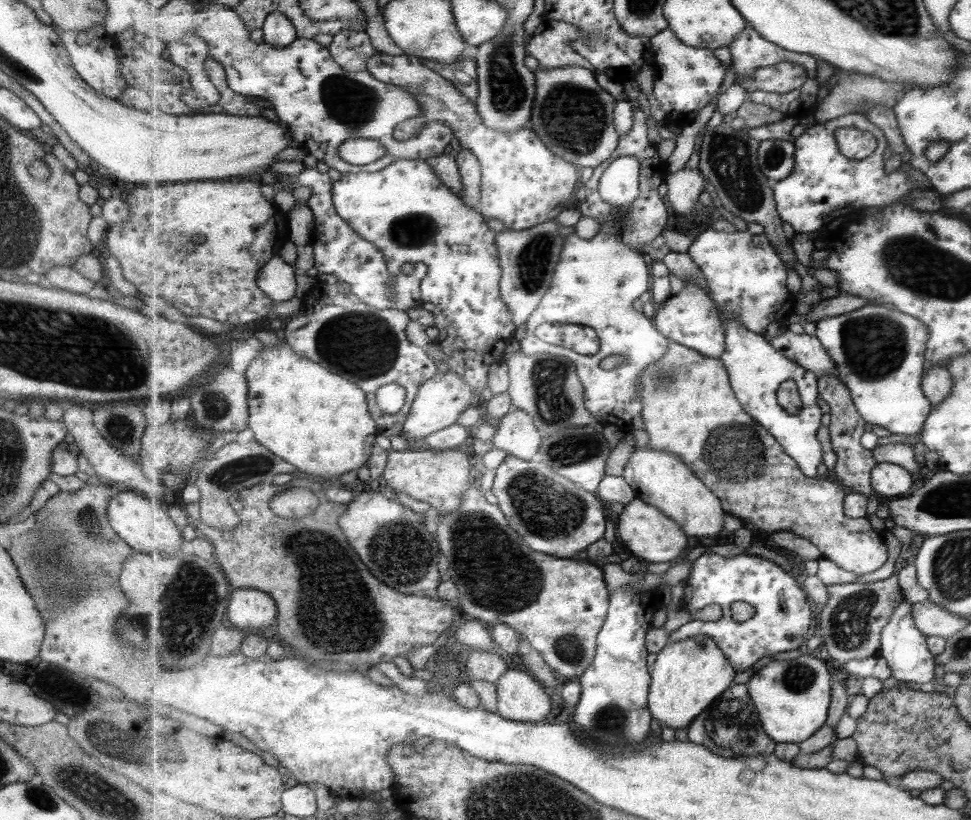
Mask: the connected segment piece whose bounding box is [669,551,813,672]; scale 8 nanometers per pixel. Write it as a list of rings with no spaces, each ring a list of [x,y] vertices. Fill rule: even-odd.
[[[705,551],[692,564],[693,570],[684,581],[686,585],[682,608],[692,613],[703,610],[705,606],[719,604],[722,617],[715,621],[690,620],[669,636],[671,642],[689,640],[701,634],[711,636],[733,668],[736,668],[736,672],[753,668],[765,656],[797,650],[803,644],[813,624],[813,614],[801,581],[797,581],[791,573],[785,572],[771,560],[747,554],[727,558]],[[739,600],[747,602],[756,612],[746,621],[731,618],[731,606]]]

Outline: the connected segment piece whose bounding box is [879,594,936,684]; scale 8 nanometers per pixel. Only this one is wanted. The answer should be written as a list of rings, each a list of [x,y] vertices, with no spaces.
[[[906,594],[902,605],[895,611],[891,622],[883,629],[882,647],[880,656],[888,660],[888,665],[892,668],[893,678],[900,682],[916,682],[917,684],[929,684],[935,680],[935,655],[929,652],[927,638],[915,626],[915,621],[911,611],[913,603],[908,601]]]

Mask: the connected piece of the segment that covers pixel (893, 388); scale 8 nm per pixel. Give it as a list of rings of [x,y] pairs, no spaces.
[[[865,306],[860,310],[840,316],[829,316],[816,324],[816,337],[821,339],[825,350],[829,352],[840,378],[852,390],[857,408],[864,420],[870,425],[883,427],[892,434],[915,436],[922,432],[928,416],[934,407],[923,390],[923,379],[929,365],[926,356],[931,334],[921,320],[913,318],[894,306]]]

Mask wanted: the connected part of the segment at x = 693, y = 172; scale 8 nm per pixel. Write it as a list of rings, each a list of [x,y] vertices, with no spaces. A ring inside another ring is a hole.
[[[699,166],[683,168],[668,175],[668,200],[673,212],[682,219],[695,210],[701,192],[705,192],[705,179]]]

